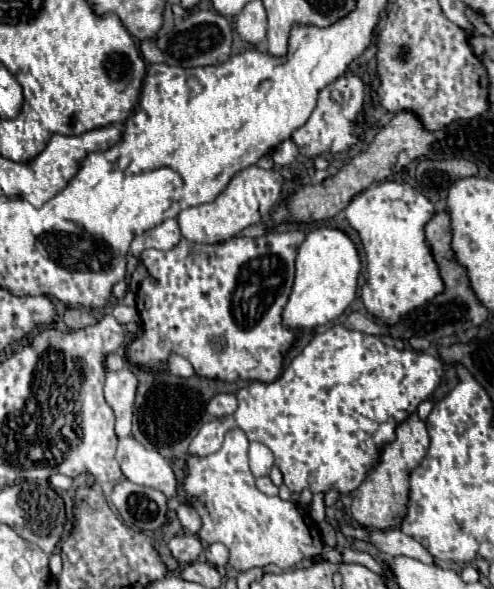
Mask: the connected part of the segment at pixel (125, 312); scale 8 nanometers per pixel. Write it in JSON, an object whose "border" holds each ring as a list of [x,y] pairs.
{"border":[[[118,304],[118,306],[114,306],[112,314],[114,314],[114,318],[116,318],[122,326],[128,324],[128,322],[140,322],[140,314],[138,314],[138,310],[132,308],[132,306],[126,306],[126,304]]]}

